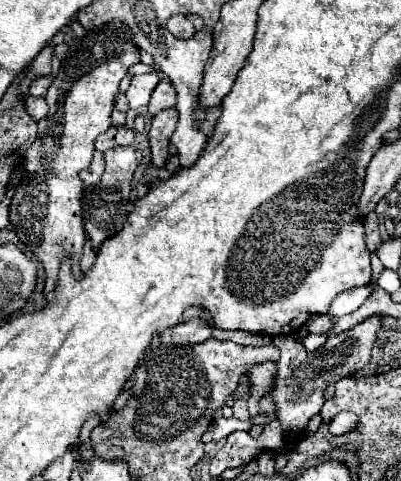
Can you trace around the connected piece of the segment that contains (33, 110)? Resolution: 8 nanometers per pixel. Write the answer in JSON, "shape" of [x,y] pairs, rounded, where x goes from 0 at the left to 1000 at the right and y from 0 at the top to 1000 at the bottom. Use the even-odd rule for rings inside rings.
{"shape":[[[70,198],[65,202],[65,227],[70,227],[70,239],[85,252],[100,252],[120,235],[120,218],[115,218],[110,202],[80,202],[80,198]]]}

